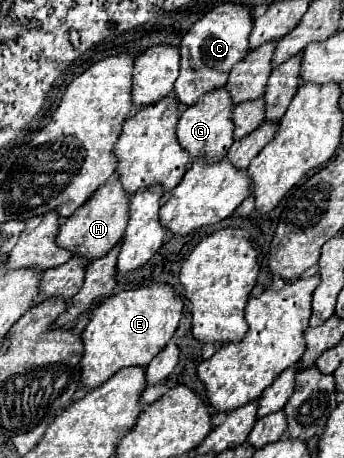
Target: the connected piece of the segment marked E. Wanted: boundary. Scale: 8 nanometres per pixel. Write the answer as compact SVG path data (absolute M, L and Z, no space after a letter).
M151 284L133 288L105 298L91 312L91 320L83 330L81 356L81 386L87 390L99 388L113 374L129 366L147 366L173 338L183 316L183 300L167 284Z

